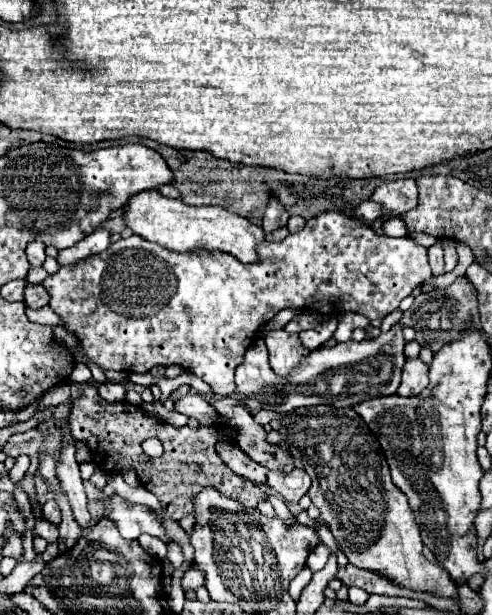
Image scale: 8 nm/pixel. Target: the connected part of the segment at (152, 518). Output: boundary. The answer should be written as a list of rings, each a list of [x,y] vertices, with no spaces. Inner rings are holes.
[[[114,496],[114,498],[106,498],[104,502],[108,502],[112,506],[112,510],[108,512],[108,516],[116,522],[120,534],[126,540],[138,540],[140,534],[150,534],[158,540],[162,540],[164,544],[170,544],[172,538],[166,534],[160,518],[146,506],[130,506],[124,498]]]

